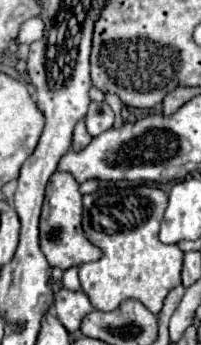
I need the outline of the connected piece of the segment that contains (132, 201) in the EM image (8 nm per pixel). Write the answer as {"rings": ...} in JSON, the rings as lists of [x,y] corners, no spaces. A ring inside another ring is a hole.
{"rings":[[[108,184],[100,186],[92,194],[84,194],[84,216],[82,216],[82,228],[86,238],[102,250],[102,258],[96,262],[86,262],[78,266],[78,276],[82,290],[88,294],[92,306],[96,310],[116,310],[120,302],[128,298],[140,300],[150,312],[158,314],[162,308],[164,298],[172,288],[180,284],[180,270],[182,270],[182,258],[184,252],[176,244],[162,244],[158,240],[158,228],[160,228],[160,218],[166,210],[168,194],[160,188],[150,188],[144,184],[138,186],[118,186],[118,184]]]}

